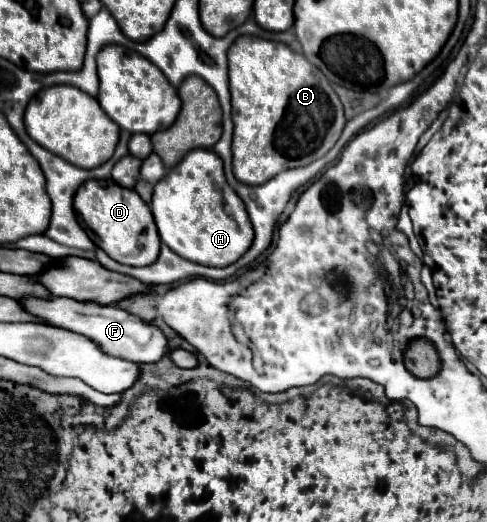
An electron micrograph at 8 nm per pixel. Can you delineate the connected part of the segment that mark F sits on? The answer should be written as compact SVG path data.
M23 297L19 299L19 305L33 317L41 319L43 323L59 329L73 331L77 335L83 335L91 339L105 355L111 357L123 357L127 361L135 363L155 363L159 361L167 351L167 339L165 335L145 321L141 321L137 315L131 315L123 309L117 309L115 305L91 305L91 303L75 303L65 297L53 297L53 299L39 299L39 297Z

